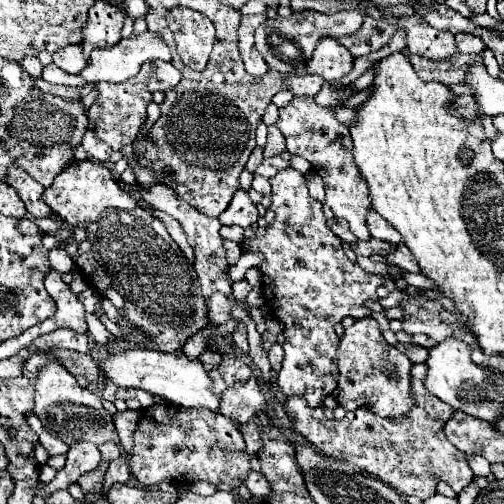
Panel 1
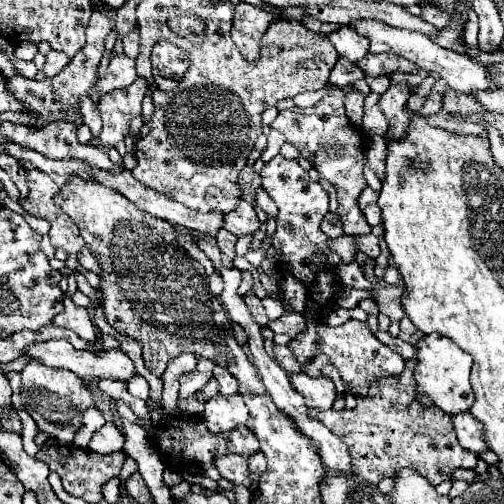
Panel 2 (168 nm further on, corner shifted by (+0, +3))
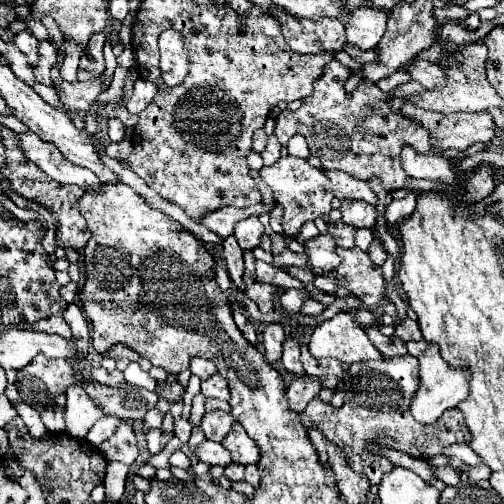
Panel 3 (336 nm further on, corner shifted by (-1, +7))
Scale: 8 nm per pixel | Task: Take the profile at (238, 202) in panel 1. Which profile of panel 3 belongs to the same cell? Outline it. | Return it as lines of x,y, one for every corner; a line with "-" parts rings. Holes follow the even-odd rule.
255,215
243,219
235,225
235,237
237,237
241,249
245,249
245,251
255,249
259,245
261,235
263,235
263,225
261,225
259,217
255,217

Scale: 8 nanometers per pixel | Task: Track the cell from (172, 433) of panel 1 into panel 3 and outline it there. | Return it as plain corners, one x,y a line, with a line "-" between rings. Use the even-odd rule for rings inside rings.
235,423
235,431
231,431
223,443
221,443
233,457
235,463
247,465
247,463
257,463
259,461
259,447
255,445
255,441
247,435
247,431

